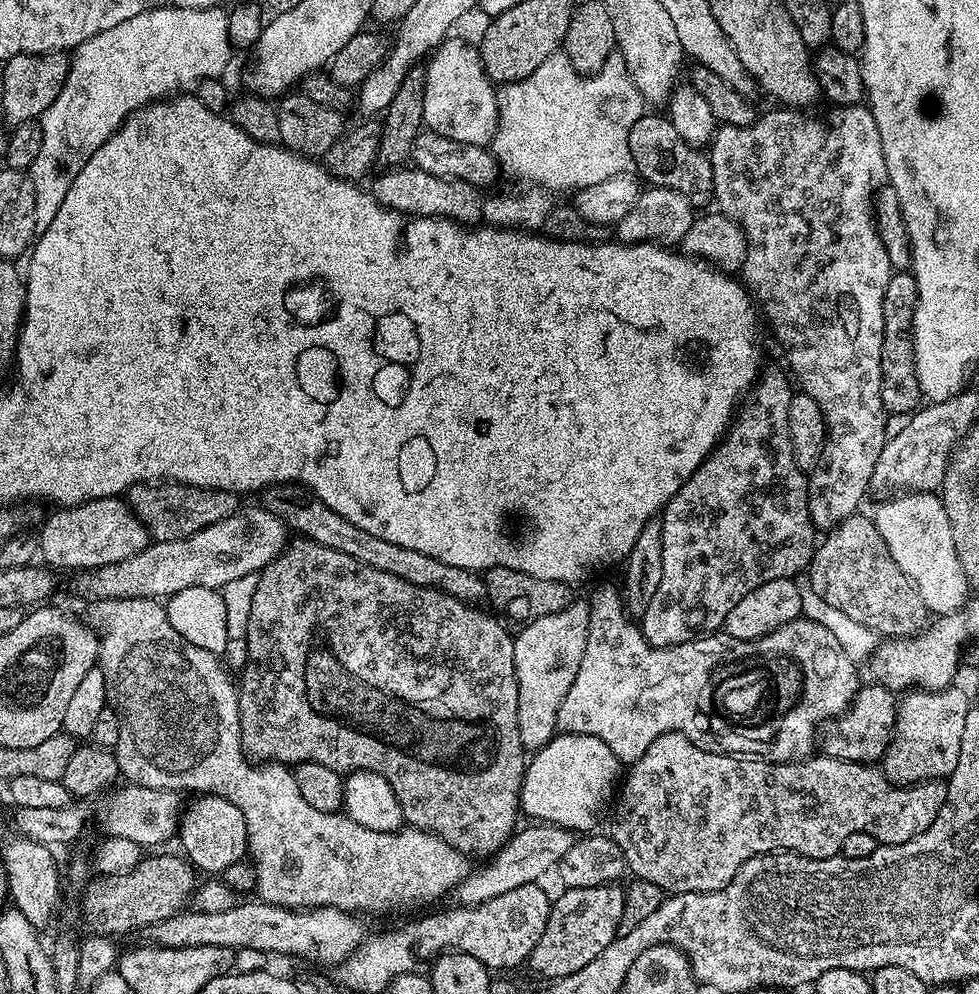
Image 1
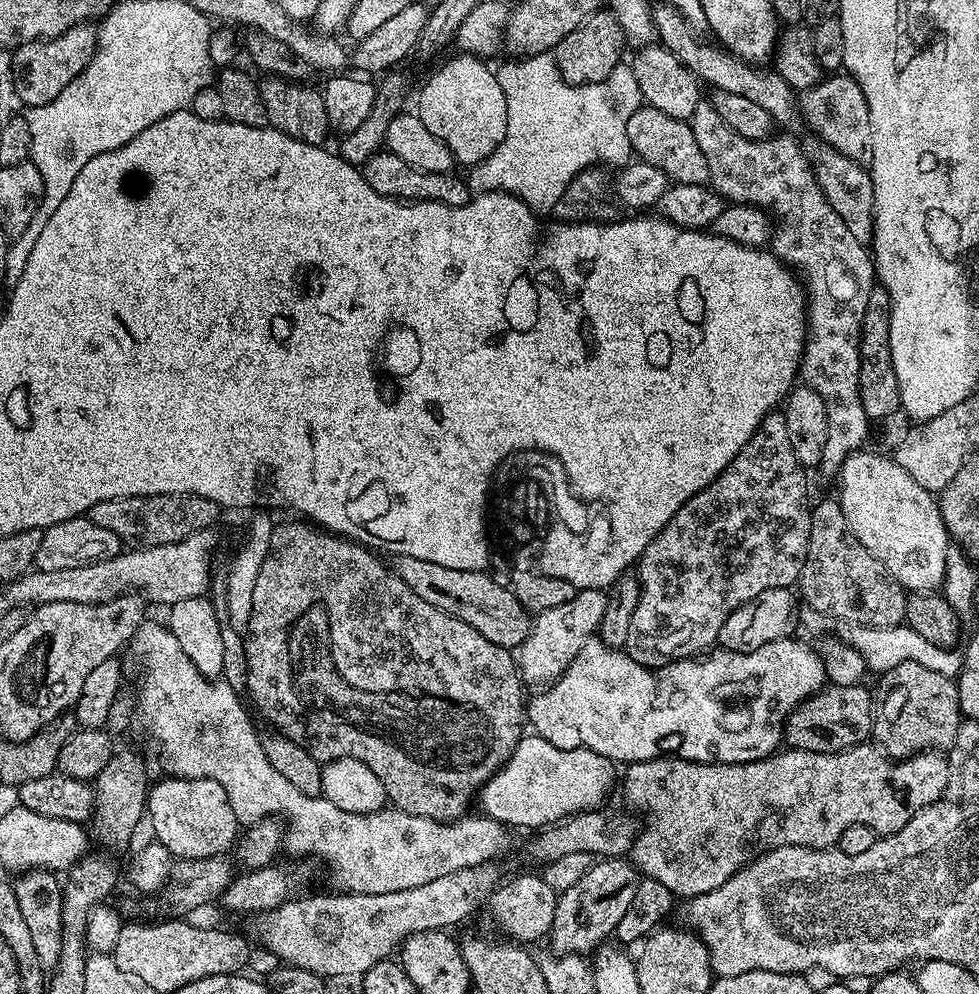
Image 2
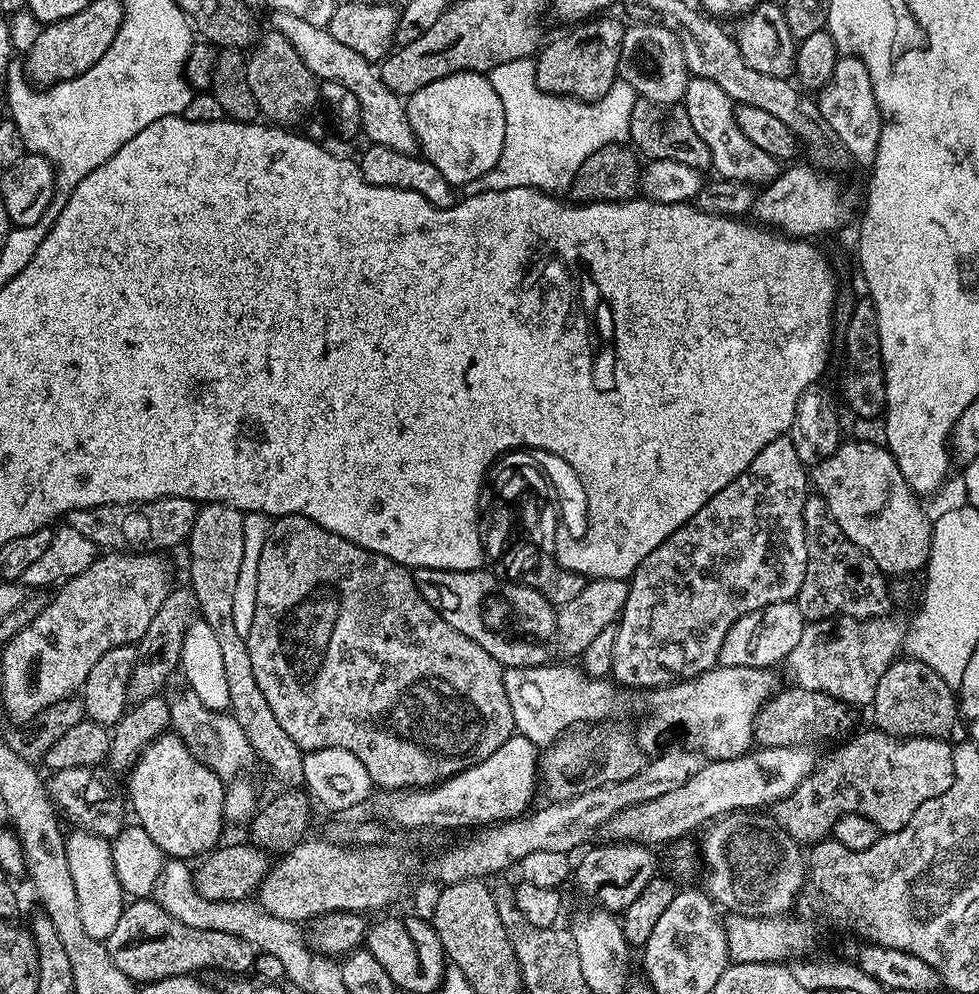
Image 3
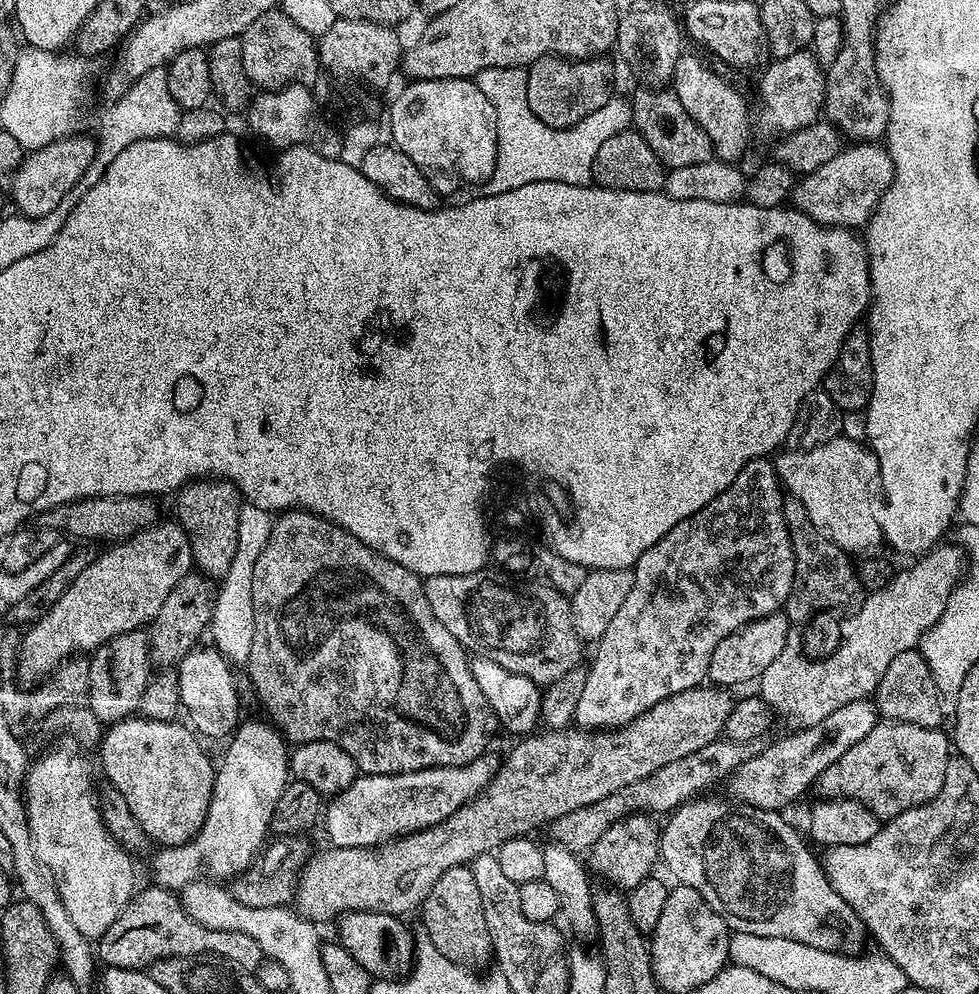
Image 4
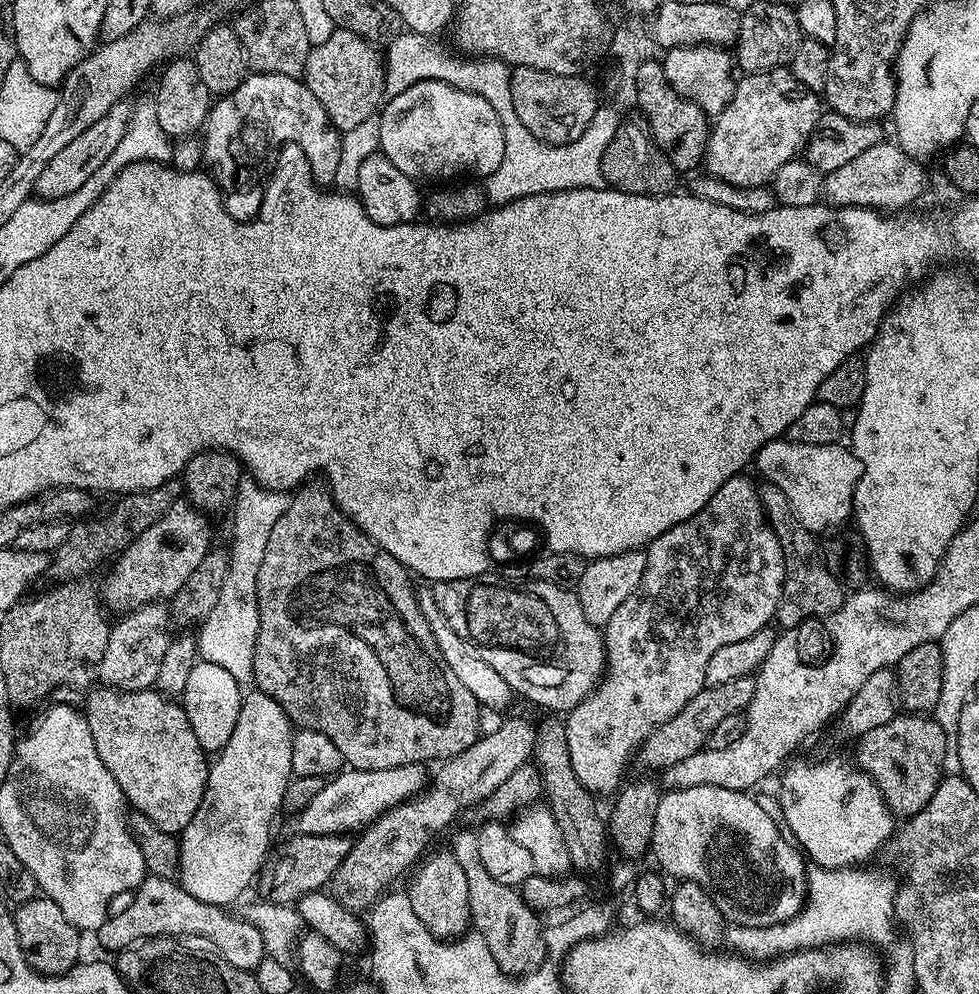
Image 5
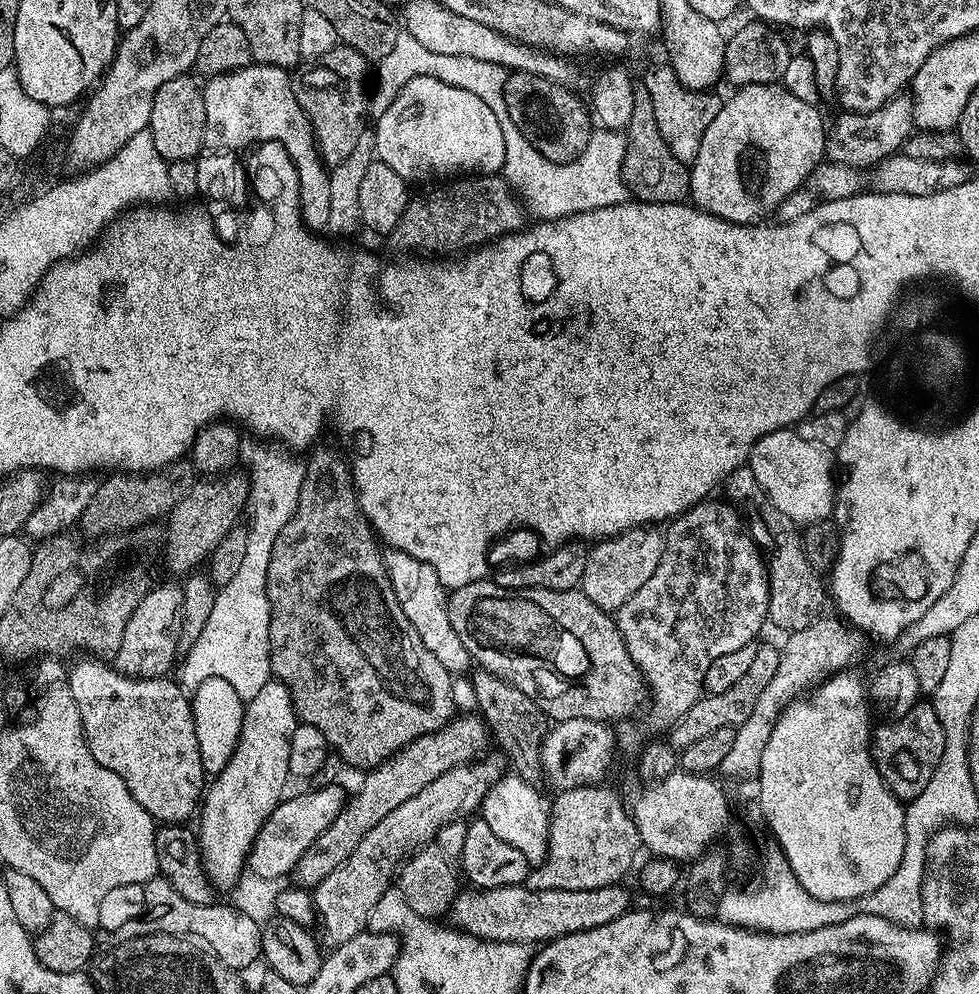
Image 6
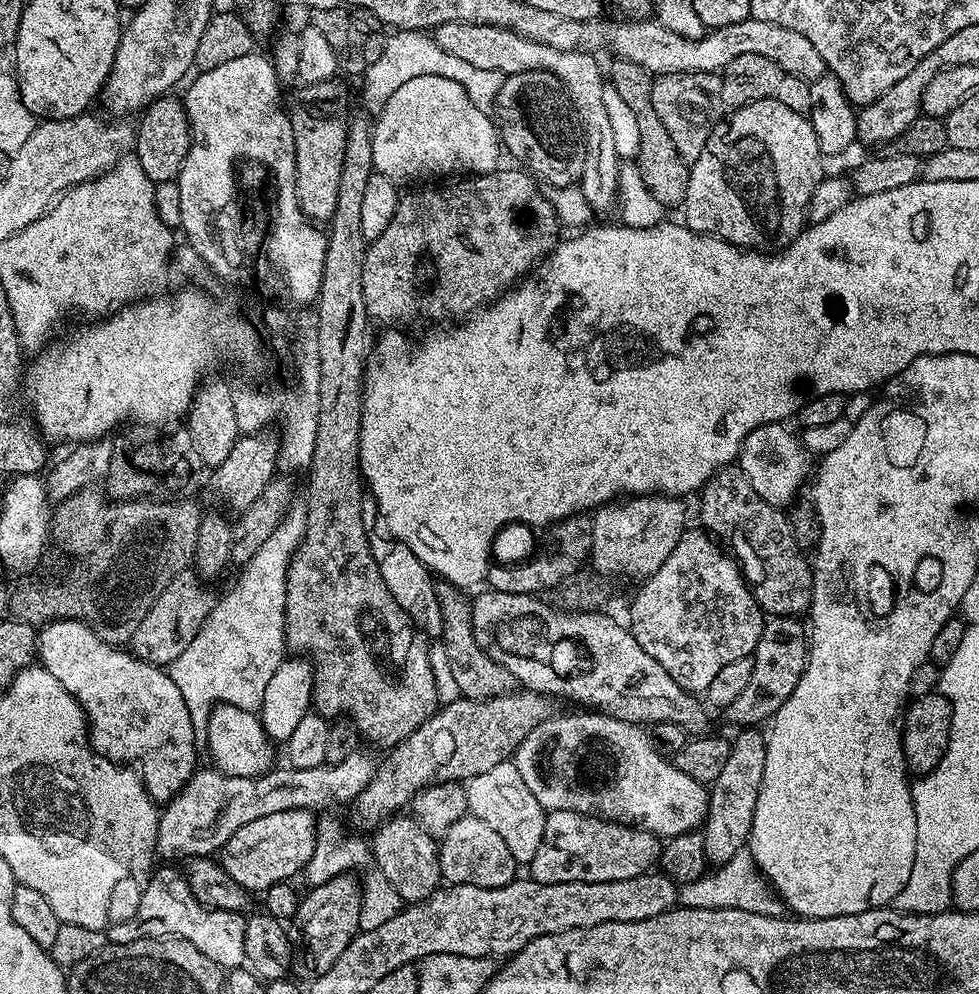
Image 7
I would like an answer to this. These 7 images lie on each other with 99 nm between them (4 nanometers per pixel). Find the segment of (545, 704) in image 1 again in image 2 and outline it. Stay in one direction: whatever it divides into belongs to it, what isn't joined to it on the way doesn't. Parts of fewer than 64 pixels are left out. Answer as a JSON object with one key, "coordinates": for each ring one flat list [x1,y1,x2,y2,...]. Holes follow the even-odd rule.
{"coordinates":[[582,588,577,591,570,602,562,602,562,606,554,606,554,610,535,613,530,634,518,649,518,671,523,683,547,686,565,672,578,658,582,646,599,633,600,623,606,614,608,597,599,588]]}

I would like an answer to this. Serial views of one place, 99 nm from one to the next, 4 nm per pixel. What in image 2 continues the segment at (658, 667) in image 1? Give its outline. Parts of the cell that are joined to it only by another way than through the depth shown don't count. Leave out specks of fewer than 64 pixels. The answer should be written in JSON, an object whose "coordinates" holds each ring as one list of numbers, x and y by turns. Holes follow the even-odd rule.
{"coordinates":[[787,636,774,642,766,642,766,646,758,646,758,650,753,652,735,652,734,650,717,647,707,658,676,660,673,664,664,664,660,668,647,668,639,664,633,656,628,655,627,651,611,648,606,646,603,640,593,638,586,642,586,646,582,646,578,658,574,658,574,662,570,662,570,666,553,684,537,691,540,693,533,700,531,697,527,701,526,720,531,731,546,742,550,742,550,746,558,746,562,750,574,750,578,747,589,748,620,766,642,763,644,760,653,760,656,757,663,757,665,754,675,754,681,760,692,760,694,763,702,764,752,764,755,760,765,760,767,756,773,755,785,743,784,721,803,700,809,700,815,692,825,687,826,673,819,651,813,645,811,648,810,645,803,644,802,641,796,639],[733,686,740,686,741,691,750,693,748,704,745,709,740,710,740,724,736,724,736,720,732,720,732,712,723,712,722,706,713,699,714,691,721,687,731,688]]}

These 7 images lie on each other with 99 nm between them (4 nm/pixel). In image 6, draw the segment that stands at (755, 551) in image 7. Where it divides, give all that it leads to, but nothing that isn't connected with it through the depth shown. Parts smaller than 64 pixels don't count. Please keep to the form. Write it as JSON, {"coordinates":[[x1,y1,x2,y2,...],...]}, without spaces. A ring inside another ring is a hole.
{"coordinates":[[746,466,734,470,728,475,726,481,726,489,728,488,727,499,742,513,746,527,752,534,752,539,757,544,767,545,767,540,772,540,772,556,767,557,768,566,768,585,770,586,770,602,768,603,768,620,776,623,778,627,785,628,785,633,791,634,802,630,806,626,810,626,813,620,821,615,824,608,824,600,826,604,826,584,822,581,821,573,816,572,814,567,810,566,807,561,806,554,803,552,803,542,801,540,801,529,798,525,788,520,774,505,768,501,764,491,758,486,758,482,754,478,754,474]]}

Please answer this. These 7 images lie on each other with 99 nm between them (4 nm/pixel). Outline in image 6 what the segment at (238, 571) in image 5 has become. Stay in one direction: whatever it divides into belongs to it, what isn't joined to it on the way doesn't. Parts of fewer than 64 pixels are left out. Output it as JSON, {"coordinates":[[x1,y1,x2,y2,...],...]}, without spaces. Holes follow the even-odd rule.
{"coordinates":[[260,438,240,441,239,463,252,467,246,509,246,558,242,558,240,572,234,574,230,582,219,585,214,610,210,610,210,618,206,618,206,627,202,629,202,634,198,634,198,642,183,653,178,666,178,680,185,689,194,690,202,686,206,678,226,678,226,682,238,690,241,700,247,702,273,679,270,666,272,611,266,572,270,570,270,556,276,539,296,513,298,494,302,494,305,461,292,460,292,456,289,449,276,442,265,442]]}

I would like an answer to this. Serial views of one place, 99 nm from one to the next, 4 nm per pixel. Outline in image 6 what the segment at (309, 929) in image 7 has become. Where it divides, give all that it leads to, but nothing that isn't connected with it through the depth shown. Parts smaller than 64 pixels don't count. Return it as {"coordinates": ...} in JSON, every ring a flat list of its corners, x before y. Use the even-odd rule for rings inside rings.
{"coordinates":[[500,750,489,751,470,764,460,764,454,770,448,770,446,774,442,774,442,778,436,778,434,782,430,782,430,786,418,790,418,794,414,794,414,798,402,802,402,806,398,806,393,813,386,814,386,818,382,818,382,822,378,822,378,826,374,826,366,834,366,838,362,838,362,842,358,842,354,854,350,854,350,858,346,858,346,862,342,862,342,866,335,868,327,878,322,878,322,882,312,892,312,902,316,906,318,924,319,927,324,927,324,932,328,935,330,942,329,945,335,946,342,942,350,942,350,938,354,938,360,932,365,931,372,923,372,915,376,913,378,898,382,898,382,894,386,894,389,888,393,887,401,864,415,852,429,847,435,841,438,830,442,830,442,826,446,826,455,820,464,820,471,817,473,815,471,812,475,808,477,811,483,805,488,791,505,774,505,753]]}

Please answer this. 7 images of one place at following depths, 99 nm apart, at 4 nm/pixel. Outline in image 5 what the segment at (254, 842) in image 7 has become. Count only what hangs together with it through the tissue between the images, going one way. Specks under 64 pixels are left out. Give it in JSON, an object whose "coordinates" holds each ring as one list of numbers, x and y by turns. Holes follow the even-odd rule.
{"coordinates":[[422,764,394,766,390,770,340,770,322,786,322,790,294,818,295,831,306,834,356,834,390,809,405,804,424,791,430,780,429,769]]}

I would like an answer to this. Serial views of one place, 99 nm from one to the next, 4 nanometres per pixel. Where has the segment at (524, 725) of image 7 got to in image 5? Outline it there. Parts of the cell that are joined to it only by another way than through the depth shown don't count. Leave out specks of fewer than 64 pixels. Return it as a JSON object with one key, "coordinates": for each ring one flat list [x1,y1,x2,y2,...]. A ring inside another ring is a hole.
{"coordinates":[[292,834,292,837,280,848,276,857,267,861,266,867,258,876,258,887,265,892,267,899,273,904,295,905,303,896,311,892,321,891,324,884,332,884,336,871,346,862,346,854,350,854,353,837,345,834]]}

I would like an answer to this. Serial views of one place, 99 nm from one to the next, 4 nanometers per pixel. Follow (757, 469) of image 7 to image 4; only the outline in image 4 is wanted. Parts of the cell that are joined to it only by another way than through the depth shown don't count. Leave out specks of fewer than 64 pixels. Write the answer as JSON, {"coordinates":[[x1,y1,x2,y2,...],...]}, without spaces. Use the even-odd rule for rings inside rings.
{"coordinates":[[840,435,822,446,814,446,814,450,781,451,774,463,783,491,806,506,810,522,827,540,849,554,877,551,875,548,882,544,882,533,868,483,879,477,880,467,867,443]]}

